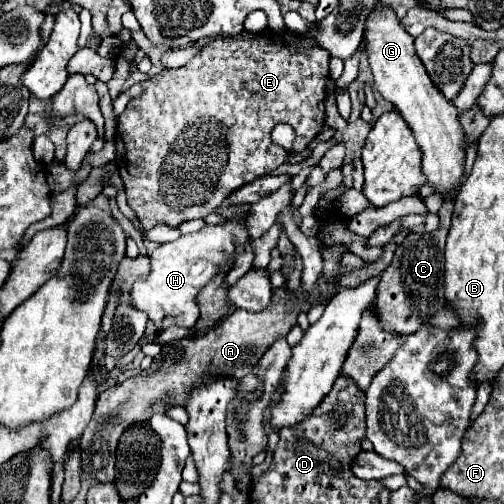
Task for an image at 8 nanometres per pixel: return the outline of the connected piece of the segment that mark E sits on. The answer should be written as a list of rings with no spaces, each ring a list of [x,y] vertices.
[[[266,29],[264,35],[258,35],[254,41],[234,41],[234,39],[228,39],[228,37],[218,37],[208,47],[204,47],[184,67],[166,69],[160,75],[144,81],[144,93],[140,97],[130,99],[128,107],[124,109],[124,113],[118,119],[118,129],[116,129],[116,165],[118,165],[118,171],[120,171],[124,187],[126,187],[128,205],[134,209],[136,217],[140,219],[142,229],[150,231],[158,223],[178,227],[182,221],[202,219],[208,213],[212,213],[236,189],[240,189],[242,185],[246,185],[246,183],[250,183],[250,181],[254,181],[254,179],[258,179],[266,173],[272,173],[278,165],[286,163],[288,161],[288,151],[274,145],[272,139],[270,139],[270,131],[276,123],[288,123],[288,125],[294,127],[296,139],[294,139],[294,145],[292,145],[292,153],[300,153],[300,149],[306,149],[308,143],[324,127],[324,119],[326,119],[324,97],[326,97],[326,81],[328,81],[328,61],[330,61],[330,53],[316,47],[312,41],[304,41],[302,37],[298,37],[292,31],[274,33],[274,31]]]

